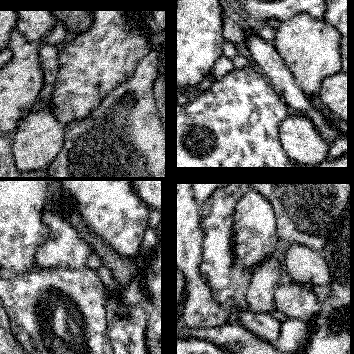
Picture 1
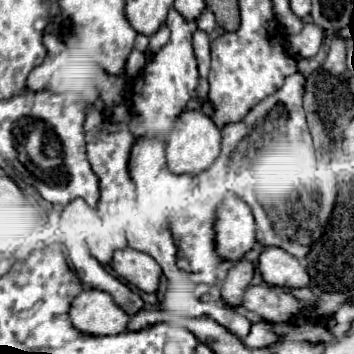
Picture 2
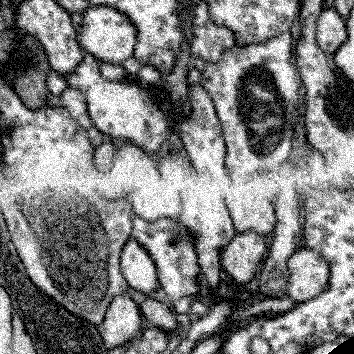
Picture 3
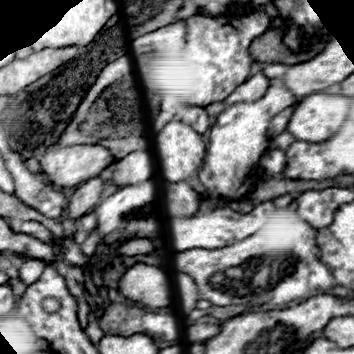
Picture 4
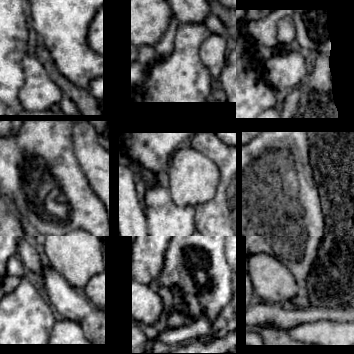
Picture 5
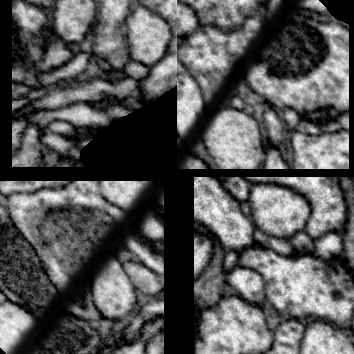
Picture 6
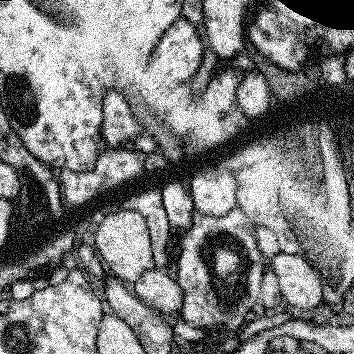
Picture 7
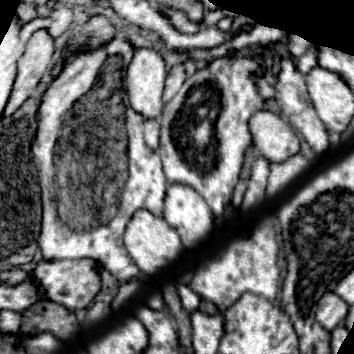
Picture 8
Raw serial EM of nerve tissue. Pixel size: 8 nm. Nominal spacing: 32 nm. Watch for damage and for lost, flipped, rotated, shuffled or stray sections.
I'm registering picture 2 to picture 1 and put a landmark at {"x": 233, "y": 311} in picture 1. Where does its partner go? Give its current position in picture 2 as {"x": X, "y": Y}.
{"x": 207, "y": 307}

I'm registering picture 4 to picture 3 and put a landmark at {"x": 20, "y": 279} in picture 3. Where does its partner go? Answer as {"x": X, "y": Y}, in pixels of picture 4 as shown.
{"x": 105, "y": 54}

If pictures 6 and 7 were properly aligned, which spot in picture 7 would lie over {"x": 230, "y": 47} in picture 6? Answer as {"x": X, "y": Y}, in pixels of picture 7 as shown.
{"x": 97, "y": 180}

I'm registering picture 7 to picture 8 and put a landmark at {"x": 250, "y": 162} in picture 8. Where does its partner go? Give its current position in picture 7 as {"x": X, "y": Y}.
{"x": 170, "y": 262}

